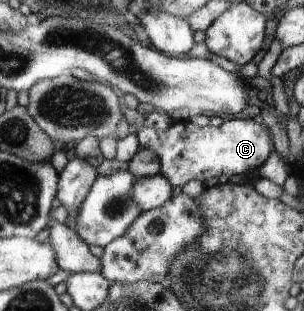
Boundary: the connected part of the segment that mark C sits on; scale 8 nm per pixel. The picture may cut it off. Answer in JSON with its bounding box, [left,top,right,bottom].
[135,118,274,187]

